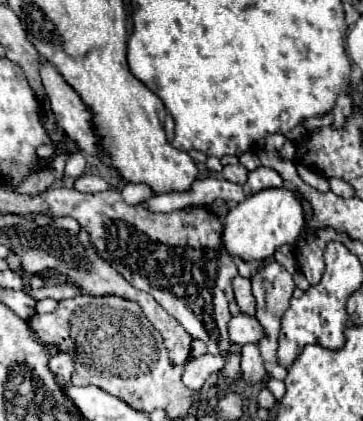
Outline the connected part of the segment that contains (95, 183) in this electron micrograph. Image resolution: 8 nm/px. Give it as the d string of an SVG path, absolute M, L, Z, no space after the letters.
M79 176L73 184L73 188L77 192L85 192L85 194L95 194L95 192L105 192L109 190L109 184L99 178L99 176Z

